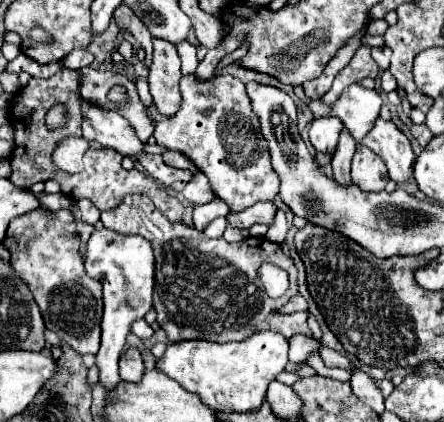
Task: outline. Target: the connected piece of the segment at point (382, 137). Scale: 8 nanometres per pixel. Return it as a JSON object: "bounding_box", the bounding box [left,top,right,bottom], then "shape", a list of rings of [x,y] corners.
{"bounding_box":[361,119,415,183],"shape":[[[377,119],[373,131],[361,141],[361,145],[375,151],[389,169],[389,179],[397,183],[407,183],[413,179],[415,153],[411,141],[401,133],[393,121]]]}

